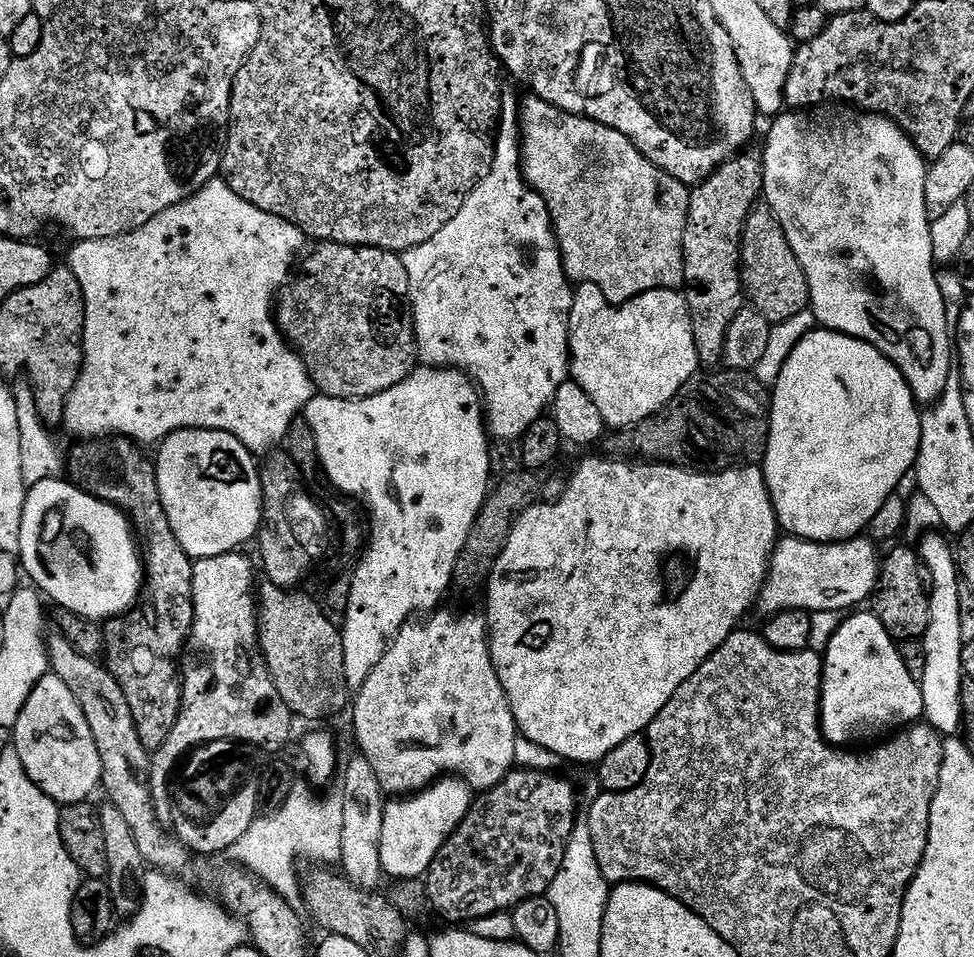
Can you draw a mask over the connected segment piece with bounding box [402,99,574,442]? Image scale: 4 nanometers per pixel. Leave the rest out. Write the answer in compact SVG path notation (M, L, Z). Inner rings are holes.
M505 99L502 104L502 115L498 125L498 131L494 136L496 153L492 159L492 169L490 174L486 174L486 178L482 178L482 182L470 194L470 198L466 198L466 206L462 206L462 210L458 210L458 214L454 214L454 218L450 222L446 222L446 226L442 226L442 230L438 230L438 234L434 234L434 238L430 238L430 242L422 242L422 246L414 246L403 253L402 259L406 270L408 271L408 302L412 313L412 323L414 325L414 335L416 337L416 347L422 353L422 360L427 367L430 368L454 368L458 372L464 373L469 380L473 381L482 397L482 408L486 413L486 427L489 437L493 441L496 440L513 440L519 441L523 437L524 431L532 425L535 420L541 419L545 415L546 410L551 409L552 400L558 394L558 388L562 386L570 378L570 349L568 347L568 327L570 326L570 310L572 309L572 298L574 295L573 285L568 279L568 275L564 272L564 267L560 261L560 247L556 244L556 235L552 229L552 219L550 218L550 210L546 206L546 202L524 181L524 172L520 169L520 126L518 123L518 104L517 101Z

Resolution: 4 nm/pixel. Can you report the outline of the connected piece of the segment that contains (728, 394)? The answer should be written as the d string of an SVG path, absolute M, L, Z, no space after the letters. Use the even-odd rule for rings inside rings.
M720 370L697 371L665 408L631 428L609 435L603 441L603 451L609 457L629 462L672 464L701 472L759 465L768 453L772 421L769 389L747 371L716 371Z

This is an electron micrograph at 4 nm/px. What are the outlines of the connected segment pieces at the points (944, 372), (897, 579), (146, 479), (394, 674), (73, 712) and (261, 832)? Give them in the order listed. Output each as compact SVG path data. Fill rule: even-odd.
M821 106L815 110L788 110L783 114L775 117L771 121L772 129L768 132L768 141L762 147L762 155L764 157L764 195L767 207L771 208L772 213L778 218L778 222L782 226L782 230L786 234L786 238L790 242L790 246L794 250L794 254L798 258L798 262L802 266L802 270L806 274L806 282L810 286L810 298L808 299L810 311L816 316L816 323L821 329L829 332L841 332L847 336L853 336L859 340L865 340L870 346L874 346L886 358L890 358L890 362L894 362L898 366L898 370L906 378L906 382L910 386L910 390L914 394L917 405L931 406L935 404L936 399L943 394L948 385L948 380L954 374L954 336L950 331L950 325L946 318L946 306L942 302L942 290L938 290L938 282L936 274L938 271L936 259L934 258L934 246L932 245L932 220L928 215L928 207L926 206L926 178L928 177L929 165L926 158L914 146L914 142L904 131L900 129L892 120L886 119L884 116L877 116L874 112L866 112L857 110L852 106Z
M912 546L910 548L896 548L889 556L883 557L880 566L880 576L876 579L876 590L874 593L874 601L876 600L876 616L879 627L885 628L892 639L899 642L901 640L919 640L925 634L930 626L930 588L926 583L925 573L922 571L922 565L917 549Z
M96 438L91 442L80 442L77 444L80 445L73 450L72 457L69 460L67 457L66 460L66 472L69 472L67 475L70 477L71 483L81 488L82 491L90 493L94 498L105 500L107 504L112 504L115 508L120 509L128 517L134 529L134 535L139 547L142 549L142 563L146 569L146 575L138 601L138 609L140 608L140 612L136 612L137 610L129 611L127 614L119 618L113 618L103 625L105 644L102 656L106 661L108 673L116 679L118 686L122 686L122 694L126 694L126 702L130 702L130 710L134 714L134 722L138 726L138 738L142 738L142 746L146 746L146 750L151 754L157 752L163 746L166 738L170 738L170 730L174 730L174 722L178 722L178 714L180 713L180 685L182 683L182 676L178 671L178 661L181 659L186 647L188 634L192 631L192 623L194 622L194 590L192 589L192 566L194 560L193 557L186 554L186 550L182 550L182 546L170 526L170 518L166 518L166 510L162 506L162 498L158 490L155 463L149 457L148 460L144 457L145 449L141 445L127 438Z
M433 611L427 618L421 619L424 620L421 624L416 624L417 622L405 624L404 629L388 645L386 654L382 654L382 662L378 662L378 666L374 666L374 670L370 670L366 682L355 693L350 704L352 728L356 731L356 744L360 747L357 748L359 755L364 756L366 762L370 762L382 790L392 798L403 798L423 792L425 788L435 784L437 780L447 777L449 774L464 780L469 788L477 793L487 792L488 789L498 786L498 782L502 782L502 778L506 778L508 773L513 771L516 762L514 758L514 742L518 735L518 729L510 702L502 690L502 682L494 670L492 651L488 645L488 617L481 613L479 616L476 612L444 611Z
M54 675L40 679L30 694L14 729L14 747L26 774L45 792L51 800L63 806L82 804L92 791L101 787L102 758L98 758L98 746L94 746L94 734L86 723L82 706L70 694L66 682Z
M304 786L293 788L279 812L261 815L234 842L230 856L237 860L257 880L264 881L286 901L296 902L302 896L302 880L296 877L296 859L301 856L312 866L339 865L342 854L342 806L343 795L336 794L333 800L312 800Z

